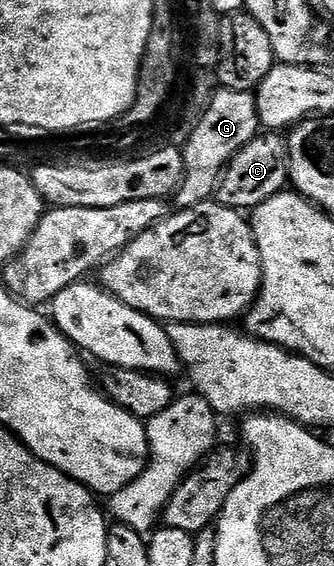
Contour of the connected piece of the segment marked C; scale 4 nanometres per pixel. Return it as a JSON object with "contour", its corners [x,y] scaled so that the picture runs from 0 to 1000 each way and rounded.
{"contour":[[[790,231],[695,277],[647,329],[641,348],[683,369],[751,373],[796,359],[796,352],[853,339],[865,320],[859,247],[835,233]]]}

